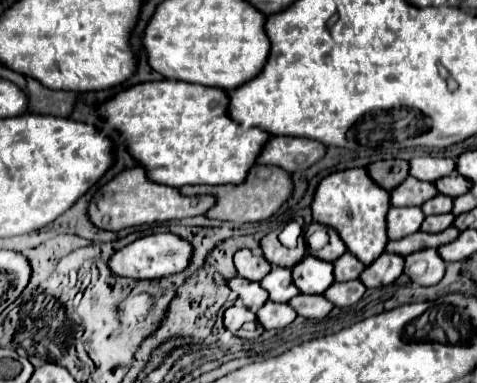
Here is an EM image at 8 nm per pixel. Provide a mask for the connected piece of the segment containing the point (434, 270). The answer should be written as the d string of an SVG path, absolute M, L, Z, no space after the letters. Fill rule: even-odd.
M427 249L427 251L417 251L417 253L411 253L405 257L405 271L409 273L409 277L413 281L417 281L419 285L435 285L443 279L445 275L445 261L439 257L437 249ZM415 261L427 261L427 271L423 275L413 275L409 271L409 267L415 263Z

